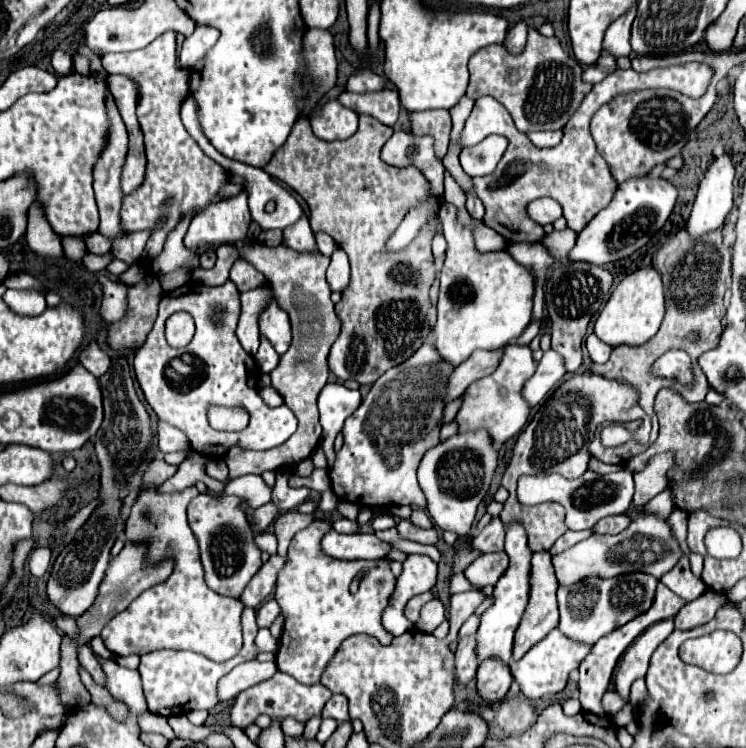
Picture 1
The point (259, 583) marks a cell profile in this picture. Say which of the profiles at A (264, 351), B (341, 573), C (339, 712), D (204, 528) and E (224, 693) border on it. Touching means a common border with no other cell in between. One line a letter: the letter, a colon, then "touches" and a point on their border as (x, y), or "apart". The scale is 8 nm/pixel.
A: apart
B: touches (277, 574)
C: apart
D: touches (250, 580)
E: apart

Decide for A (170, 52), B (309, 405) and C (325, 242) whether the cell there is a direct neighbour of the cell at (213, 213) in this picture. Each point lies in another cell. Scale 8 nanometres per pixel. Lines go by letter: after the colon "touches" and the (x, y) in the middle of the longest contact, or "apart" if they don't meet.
A: touches (209, 205)
B: touches (238, 241)
C: apart

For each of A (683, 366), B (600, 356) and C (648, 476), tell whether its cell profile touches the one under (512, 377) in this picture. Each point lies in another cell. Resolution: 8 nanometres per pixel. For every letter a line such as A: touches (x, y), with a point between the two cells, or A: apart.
A: apart
B: apart
C: apart

